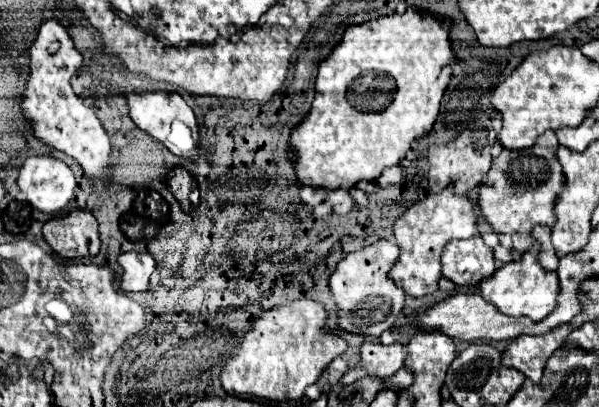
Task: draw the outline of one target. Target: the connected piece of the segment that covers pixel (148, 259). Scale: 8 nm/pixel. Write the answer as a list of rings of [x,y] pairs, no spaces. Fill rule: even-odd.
[[[121,253],[119,265],[125,271],[121,277],[121,287],[127,293],[143,293],[149,289],[149,277],[157,267],[149,253]]]

